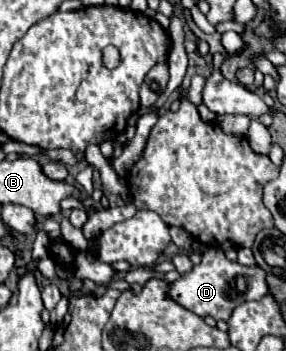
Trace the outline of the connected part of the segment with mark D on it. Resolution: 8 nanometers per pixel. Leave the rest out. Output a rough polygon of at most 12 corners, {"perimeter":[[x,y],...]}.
{"perimeter":[[209,247],[167,295],[199,317],[227,321],[267,295],[265,271]]}

